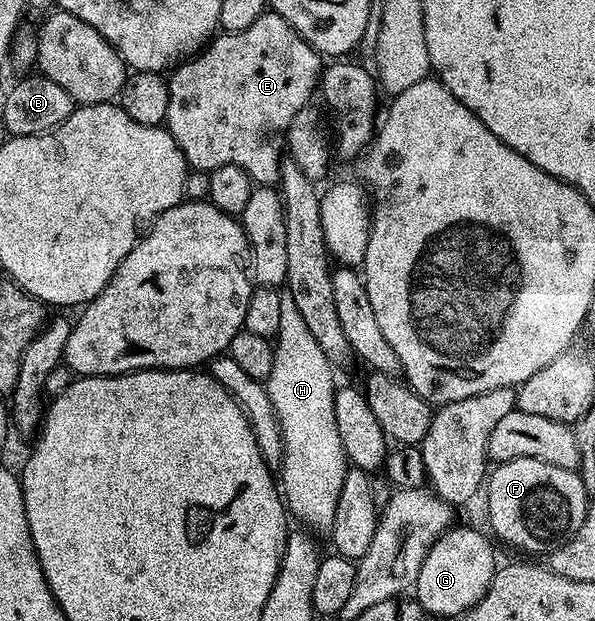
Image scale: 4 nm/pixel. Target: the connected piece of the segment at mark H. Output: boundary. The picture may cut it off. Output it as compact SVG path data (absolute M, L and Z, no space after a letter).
M287 291L281 292L280 302L282 316L274 338L274 367L270 367L266 382L284 444L278 485L287 512L304 524L301 526L312 531L328 531L334 523L334 511L338 511L342 479L350 468L342 439L338 439L338 423L334 423L334 395L338 381L332 378L334 366L326 359L322 347L318 347L314 335L310 335L310 327L306 327L292 296Z

